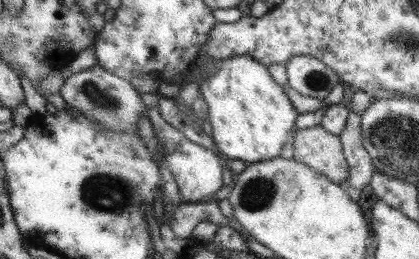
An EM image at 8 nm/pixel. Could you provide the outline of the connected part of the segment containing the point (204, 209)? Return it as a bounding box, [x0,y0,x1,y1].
[170,202,232,239]

